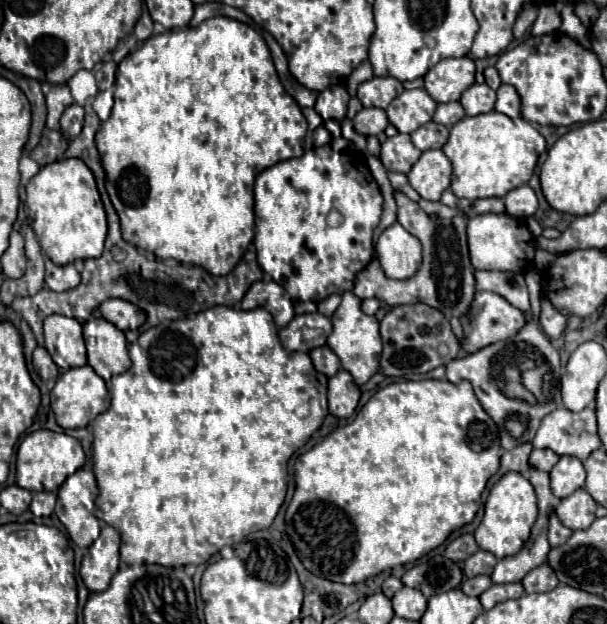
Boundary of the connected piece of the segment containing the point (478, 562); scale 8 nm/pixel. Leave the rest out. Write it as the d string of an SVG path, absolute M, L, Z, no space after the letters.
M479 549L477 553L473 553L473 555L465 561L463 573L465 573L465 577L469 577L469 579L471 579L471 577L477 577L477 575L491 575L495 563L497 563L497 559L495 559L491 553Z

